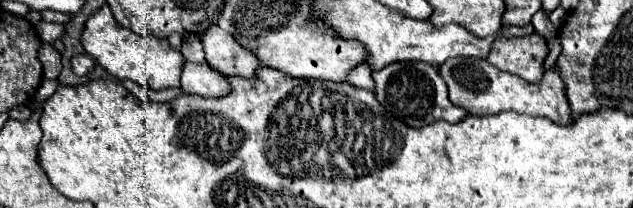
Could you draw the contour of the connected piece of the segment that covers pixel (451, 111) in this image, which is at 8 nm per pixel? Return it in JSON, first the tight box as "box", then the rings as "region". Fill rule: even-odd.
{"box":[372,62,466,128],"region":[[[396,62],[390,64],[382,70],[372,72],[372,78],[376,82],[376,98],[378,102],[400,122],[420,128],[436,120],[446,120],[446,122],[460,122],[466,118],[466,110],[460,106],[454,106],[448,100],[448,88],[444,80],[440,80],[438,68],[430,66],[426,62]]]}

